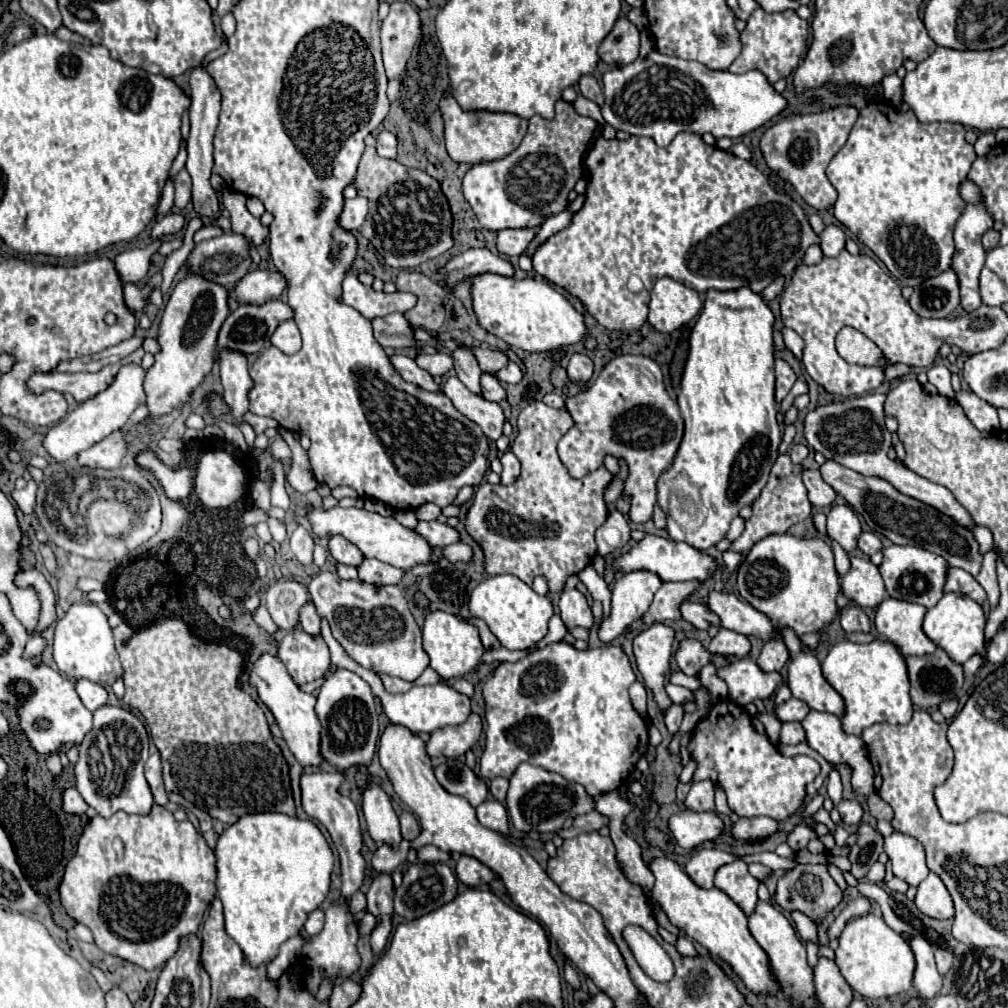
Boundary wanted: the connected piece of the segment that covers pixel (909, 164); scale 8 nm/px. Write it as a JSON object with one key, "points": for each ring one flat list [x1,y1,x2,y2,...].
{"points":[[867,104,861,108,845,146,827,166,827,178,839,192,835,218,847,226,861,244,871,248,871,252,889,268,893,278,903,282,901,286,919,286,951,266,951,256,955,252,953,228,965,208,965,200,959,196,959,184,967,180,975,158,977,154,973,146,967,144,965,128,961,124,921,124,909,110,907,114,897,116,895,128,885,112]]}

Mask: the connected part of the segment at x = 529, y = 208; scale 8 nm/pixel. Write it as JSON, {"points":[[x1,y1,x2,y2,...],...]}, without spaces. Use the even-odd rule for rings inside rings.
{"points":[[559,100,555,104,553,120,541,116,529,118,529,130,517,150,501,160,471,166,463,178,463,194,481,226,495,232,503,228,531,228,563,212,567,206,567,194,583,176,583,156,591,144,595,128,595,120,577,114,573,104]]}

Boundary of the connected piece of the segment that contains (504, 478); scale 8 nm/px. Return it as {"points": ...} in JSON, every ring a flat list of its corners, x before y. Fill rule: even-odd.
{"points":[[507,450,503,456,501,456,501,464,503,464,503,472,501,472,501,484,511,484,517,476,519,476,519,460,517,456]]}

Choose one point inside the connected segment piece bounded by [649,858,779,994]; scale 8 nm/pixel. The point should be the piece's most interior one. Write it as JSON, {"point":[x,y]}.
{"point":[709,916]}

